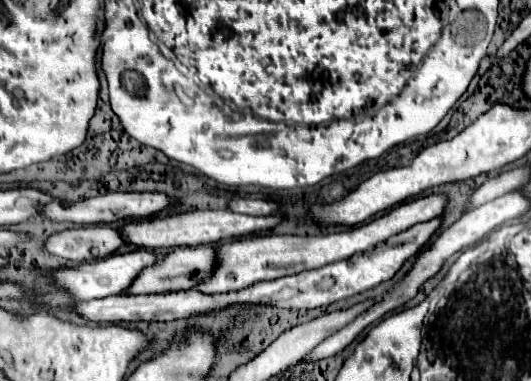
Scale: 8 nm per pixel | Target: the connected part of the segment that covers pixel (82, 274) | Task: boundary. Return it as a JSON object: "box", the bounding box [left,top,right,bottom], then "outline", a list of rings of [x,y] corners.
{"box":[53,249,159,301],"outline":[[[131,249],[131,251],[121,253],[121,255],[109,255],[107,259],[101,259],[97,263],[83,263],[77,267],[57,269],[53,273],[53,279],[59,287],[67,289],[69,293],[73,293],[81,301],[103,299],[109,295],[123,295],[129,289],[129,285],[133,285],[133,281],[137,279],[137,273],[141,273],[143,269],[153,267],[157,263],[159,263],[159,255],[149,253],[145,249]]]}

